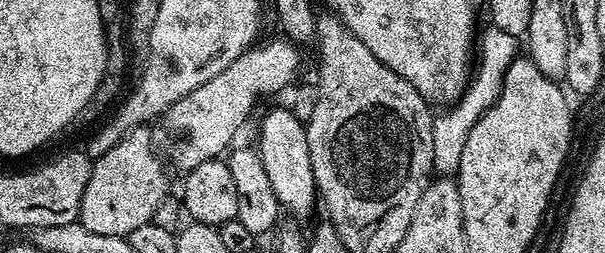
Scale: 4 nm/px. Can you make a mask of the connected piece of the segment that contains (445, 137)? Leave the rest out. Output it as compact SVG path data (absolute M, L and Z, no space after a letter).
M487 25L485 29L486 31L483 34L481 31L480 34L480 45L476 50L476 69L473 71L471 80L466 86L466 91L463 92L459 101L453 103L445 112L442 112L442 115L437 115L434 118L432 156L434 157L434 174L438 176L457 175L460 156L464 156L464 140L468 140L468 132L472 132L476 120L480 120L480 116L484 116L484 112L488 112L488 108L492 108L492 104L496 104L496 100L504 88L504 78L508 72L508 68L520 54L519 39L508 36L508 32L500 32L500 28L496 28L495 26Z

